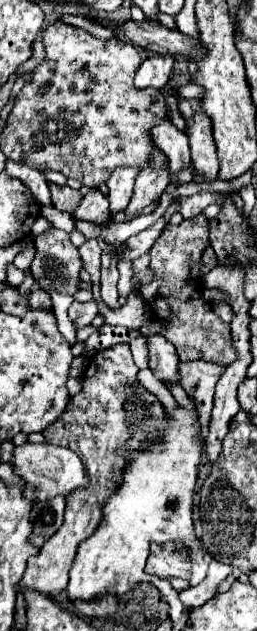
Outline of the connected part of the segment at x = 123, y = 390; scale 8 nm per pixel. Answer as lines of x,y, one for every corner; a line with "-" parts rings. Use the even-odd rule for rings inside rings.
129,343
97,351
81,377
81,391
69,399
63,415
59,415
59,419
43,431
47,443
69,447
81,457
89,475
89,487
67,495
65,521
61,529
45,541
39,555
29,559
27,571
19,583
21,587
35,589
43,595
55,595
67,587
77,545
97,529
97,523
101,521
101,507
121,483
127,463
135,457
135,451
139,453
139,449
157,435
157,429
167,425
163,405
153,393
139,385
137,371

